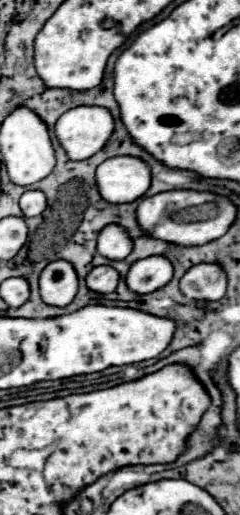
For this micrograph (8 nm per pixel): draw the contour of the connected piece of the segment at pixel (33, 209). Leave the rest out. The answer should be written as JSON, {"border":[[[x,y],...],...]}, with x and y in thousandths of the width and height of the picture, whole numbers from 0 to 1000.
{"border":[[[117,369],[117,373],[100,373],[92,384],[83,384],[83,404],[92,404],[100,423],[158,419],[158,416],[175,416],[183,404],[192,404],[192,381],[183,381],[167,369]]]}

